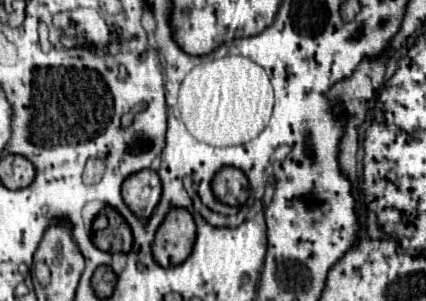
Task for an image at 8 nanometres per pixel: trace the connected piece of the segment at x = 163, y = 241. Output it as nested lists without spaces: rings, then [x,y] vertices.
[[[171,209],[161,223],[155,241],[153,257],[161,267],[173,267],[183,263],[193,251],[195,221],[187,209]]]

